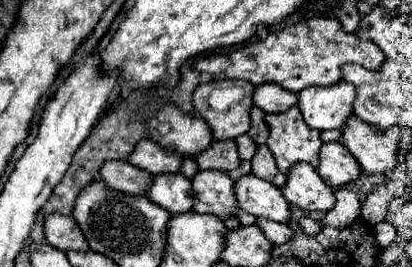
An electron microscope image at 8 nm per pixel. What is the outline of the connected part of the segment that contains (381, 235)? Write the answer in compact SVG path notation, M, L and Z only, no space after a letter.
M380 222L374 226L374 236L376 236L376 242L380 248L386 248L390 246L392 242L396 242L396 230L390 222Z

